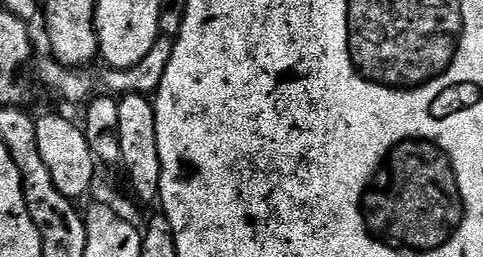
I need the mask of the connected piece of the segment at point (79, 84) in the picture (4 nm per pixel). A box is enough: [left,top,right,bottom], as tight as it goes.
[35,35,173,106]

